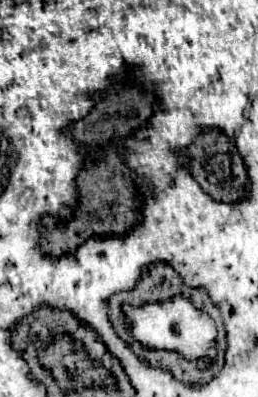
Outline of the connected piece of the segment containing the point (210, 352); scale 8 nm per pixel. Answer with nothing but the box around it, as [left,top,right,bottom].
[125,295,217,361]

